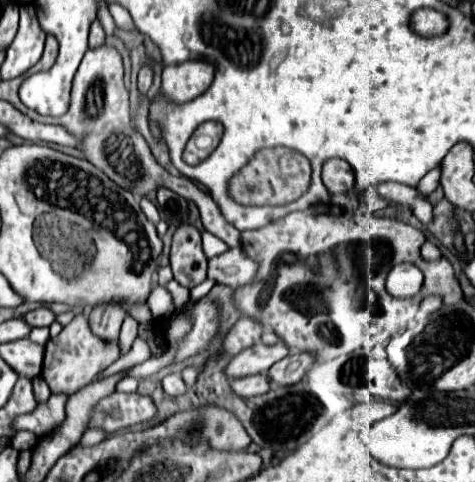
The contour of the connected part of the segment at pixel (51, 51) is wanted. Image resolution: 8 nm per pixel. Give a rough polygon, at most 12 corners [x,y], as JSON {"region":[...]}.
{"region":[[47,35],[41,61],[29,71],[49,69],[57,59],[57,39]]}

